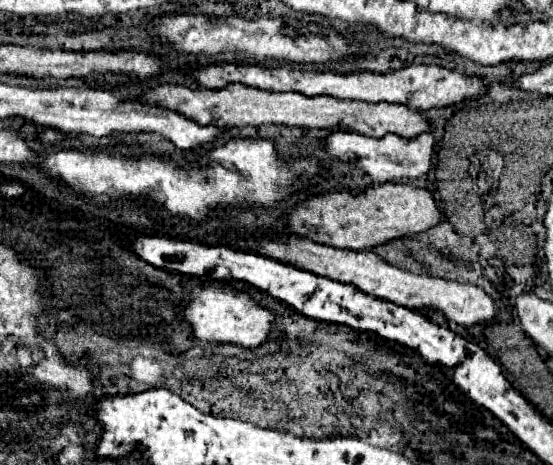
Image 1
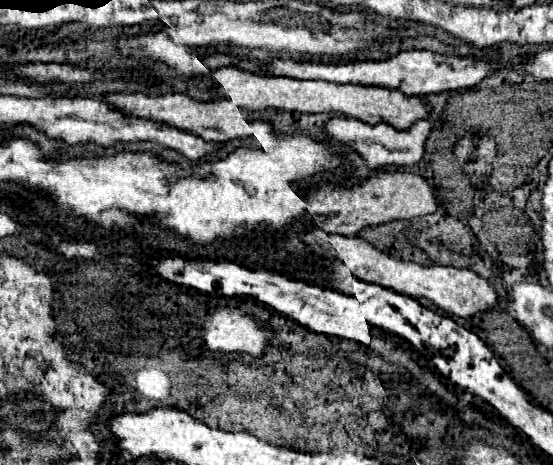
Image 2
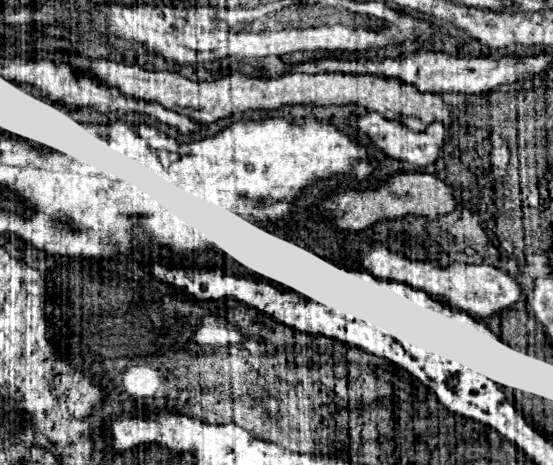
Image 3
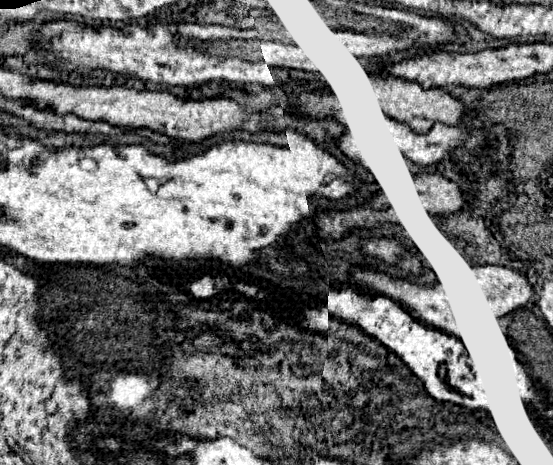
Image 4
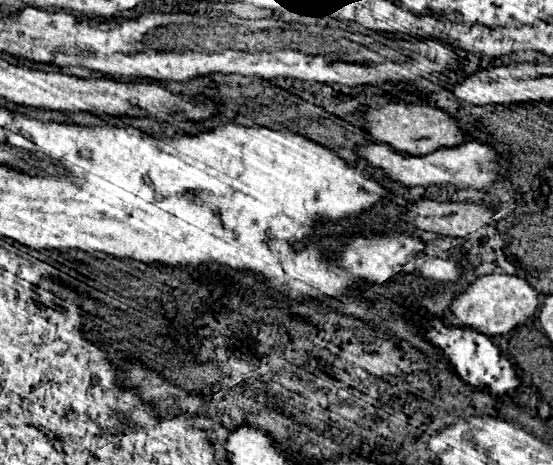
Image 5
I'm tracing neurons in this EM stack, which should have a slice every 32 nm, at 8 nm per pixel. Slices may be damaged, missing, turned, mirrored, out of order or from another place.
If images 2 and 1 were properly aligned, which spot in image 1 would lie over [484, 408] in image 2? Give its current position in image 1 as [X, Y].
[492, 422]

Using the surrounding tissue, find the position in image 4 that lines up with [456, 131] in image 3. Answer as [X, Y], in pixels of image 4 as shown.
[458, 128]

